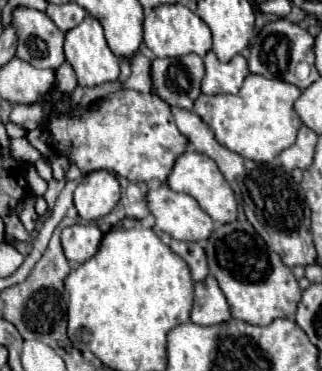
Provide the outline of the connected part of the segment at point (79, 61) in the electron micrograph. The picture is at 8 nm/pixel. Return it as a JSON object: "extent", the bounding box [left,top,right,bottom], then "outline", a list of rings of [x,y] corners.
{"extent":[64,16,120,88],"outline":[[[86,16],[82,24],[78,24],[76,28],[72,28],[70,32],[66,32],[64,54],[66,54],[66,62],[76,72],[78,86],[82,86],[82,88],[94,88],[94,86],[118,80],[118,74],[120,74],[118,58],[108,48],[100,22],[96,18],[92,18],[92,16]]]}

